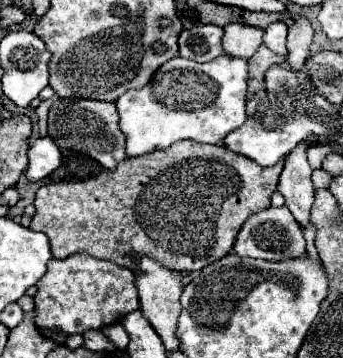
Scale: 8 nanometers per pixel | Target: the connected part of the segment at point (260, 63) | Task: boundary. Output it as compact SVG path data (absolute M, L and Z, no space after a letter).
M261 45L259 49L257 49L257 53L249 59L249 79L247 79L247 83L249 83L249 95L247 95L247 99L255 93L255 91L259 91L259 87L263 87L263 77L265 77L265 71L271 67L271 65L275 65L275 63L285 63L287 59L287 55L275 55L271 49L267 49L265 45Z

